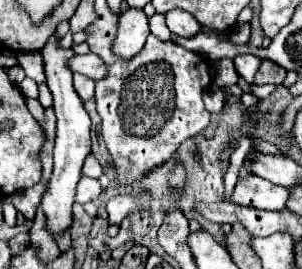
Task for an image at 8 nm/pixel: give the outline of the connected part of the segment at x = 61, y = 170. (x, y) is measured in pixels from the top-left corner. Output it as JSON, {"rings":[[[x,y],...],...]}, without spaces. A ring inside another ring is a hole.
{"rings":[[[49,37],[45,47],[41,49],[43,59],[45,59],[45,77],[47,77],[47,87],[53,93],[53,109],[57,115],[57,139],[55,139],[55,167],[53,175],[49,181],[49,187],[43,195],[41,207],[47,215],[47,227],[53,237],[57,237],[61,231],[65,231],[71,225],[71,205],[73,205],[73,195],[77,181],[81,179],[81,167],[85,157],[91,153],[91,119],[83,107],[81,97],[73,89],[73,73],[67,69],[65,61],[73,55],[73,51],[63,51],[59,49],[59,43],[55,37]]]}

